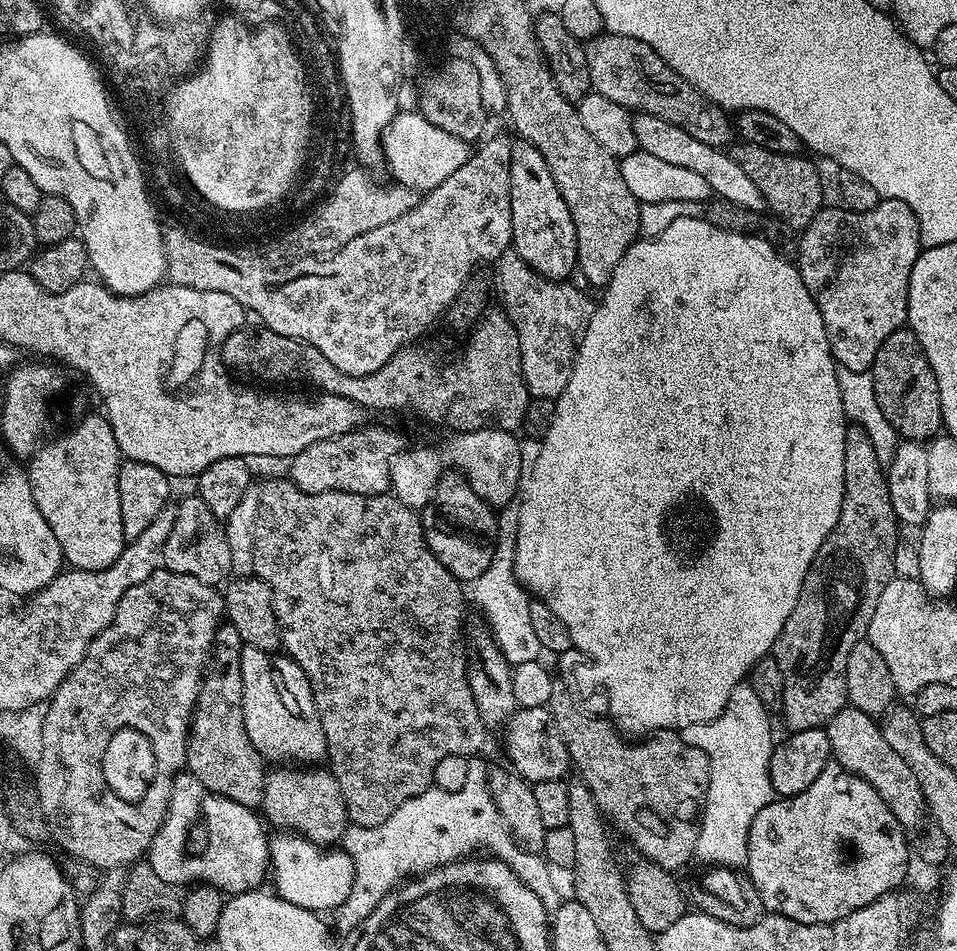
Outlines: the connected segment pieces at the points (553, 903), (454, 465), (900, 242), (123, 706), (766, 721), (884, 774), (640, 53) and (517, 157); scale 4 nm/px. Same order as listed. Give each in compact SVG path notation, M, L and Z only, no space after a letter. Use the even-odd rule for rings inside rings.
M480 758L469 759L462 790L447 792L433 786L402 802L402 806L378 826L349 827L344 833L342 848L354 864L354 884L350 886L346 900L334 909L337 933L347 934L355 930L372 913L374 906L405 880L423 876L443 864L471 857L475 848L485 848L488 851L485 853L501 860L527 888L534 890L545 912L551 914L558 910L562 895L556 889L553 869L543 855L528 853L515 844L488 787L489 773L489 766Z
M493 428L459 432L453 433L440 446L411 448L404 449L392 460L389 472L391 493L411 508L420 510L429 503L445 470L460 472L475 493L494 508L511 503L519 493L524 465L521 462L520 440L511 432Z
M881 199L874 210L865 212L853 212L843 206L825 206L799 236L800 277L818 306L818 314L822 314L833 358L846 370L869 371L878 354L878 346L908 322L910 270L914 270L914 262L922 251L920 227L914 210L910 210L906 202L885 199Z
M161 566L156 569L146 582L138 582L138 586L130 586L126 594L122 594L122 602L118 602L118 610L106 626L90 642L82 662L58 686L52 695L42 722L42 756L34 766L36 780L34 787L40 803L40 815L43 823L48 823L52 836L64 847L63 851L92 865L95 869L108 871L123 869L137 863L152 845L154 834L164 825L168 817L168 807L172 797L172 789L176 786L177 777L185 771L188 763L188 730L192 727L192 715L198 702L200 687L204 681L204 673L212 659L216 632L220 629L224 611L224 597L213 585L198 582L198 578L190 578L186 574L174 574Z
M741 682L734 686L722 714L705 724L691 724L683 729L684 741L690 746L698 746L708 759L710 766L710 782L708 793L704 796L704 811L700 813L700 833L696 848L700 851L701 865L717 868L743 869L748 862L748 835L750 826L758 814L767 804L772 803L774 793L770 782L770 758L774 747L772 740L772 717L758 694L754 692L748 682Z
M845 706L830 718L826 726L828 737L830 738L830 750L832 751L832 760L843 766L848 772L860 776L890 806L890 810L898 818L900 825L905 830L912 830L926 820L926 805L922 786L918 778L914 778L914 770L902 762L902 754L886 742L883 727L873 717L868 716L860 709L851 706Z
M605 31L584 44L584 53L586 54L586 66L590 66L592 91L610 98L610 102L618 102L618 106L627 108L633 114L645 112L654 118L662 118L662 122L674 122L674 126L682 126L686 134L698 138L698 142L706 142L706 146L727 149L733 143L733 117L725 109L707 100L697 88L690 86L690 82L686 82L682 74L666 66L666 62L662 62L662 58L658 58L656 51L646 46L646 42L638 42L638 38Z
M513 139L509 174L510 218L513 220L511 247L539 276L567 281L571 277L568 275L578 268L574 218L570 218L570 210L562 194L558 194L558 184L554 182L554 174L550 174L550 166L546 166L546 158L542 158L530 142Z

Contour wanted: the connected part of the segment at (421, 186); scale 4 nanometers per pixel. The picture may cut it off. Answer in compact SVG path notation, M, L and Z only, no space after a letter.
M397 111L384 132L384 164L392 171L391 179L395 183L412 188L417 194L427 194L468 160L470 144L462 138L454 138L454 134L446 134L446 130L438 130L438 126L421 116L419 111L404 111Z

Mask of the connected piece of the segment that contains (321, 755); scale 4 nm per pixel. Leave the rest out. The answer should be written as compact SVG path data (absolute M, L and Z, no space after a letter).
M245 646L242 654L242 718L246 722L246 734L254 742L254 750L265 761L279 762L281 765L316 766L328 755L326 734L322 734L322 722L314 702L314 694L302 666L292 661L292 657L279 651L267 652Z

